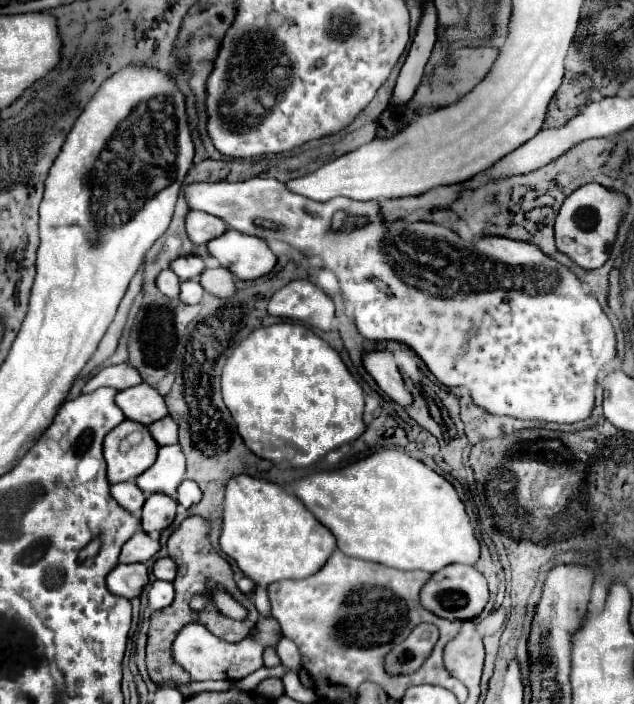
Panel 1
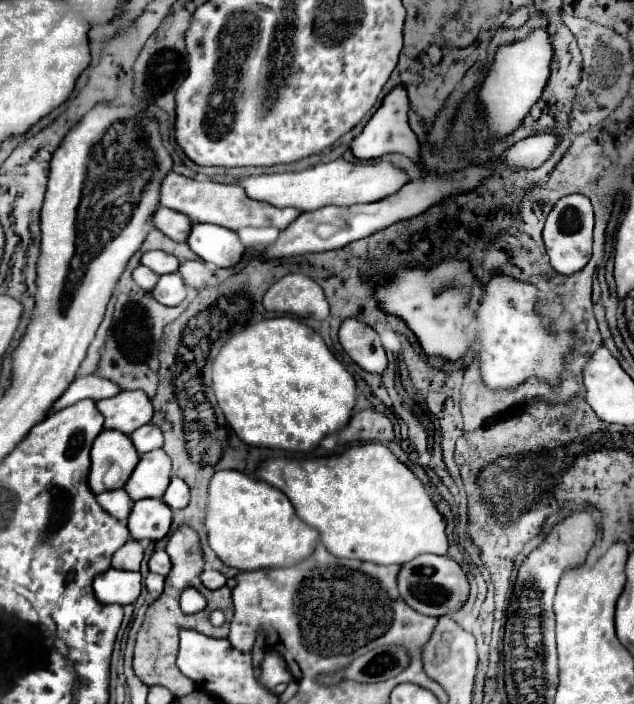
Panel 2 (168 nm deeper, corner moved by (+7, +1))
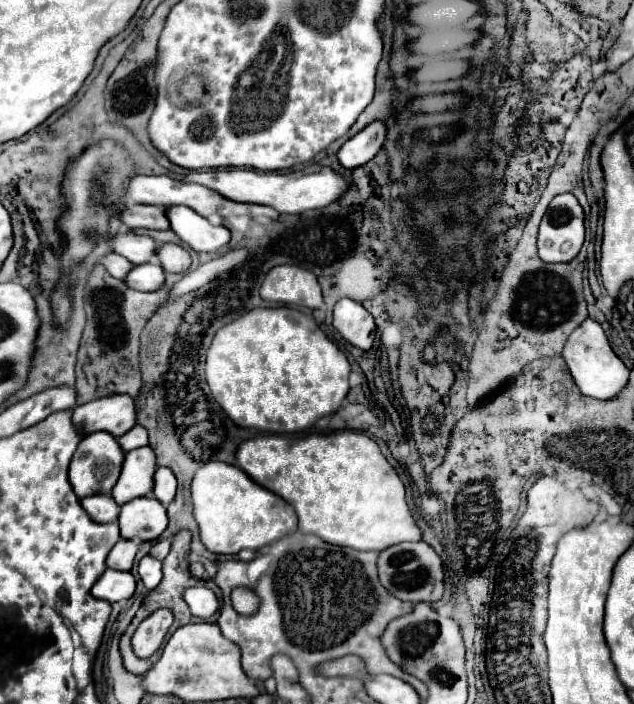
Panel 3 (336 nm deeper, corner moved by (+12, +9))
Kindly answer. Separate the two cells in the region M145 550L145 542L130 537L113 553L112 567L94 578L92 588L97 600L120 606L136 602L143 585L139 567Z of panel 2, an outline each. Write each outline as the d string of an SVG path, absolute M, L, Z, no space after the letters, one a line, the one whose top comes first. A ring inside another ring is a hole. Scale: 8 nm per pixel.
M130 537L130 540L127 540L119 550L113 553L112 568L139 571L145 550L145 542Z
M109 568L98 574L92 585L97 600L103 604L125 606L134 604L140 596L143 581L139 571Z

